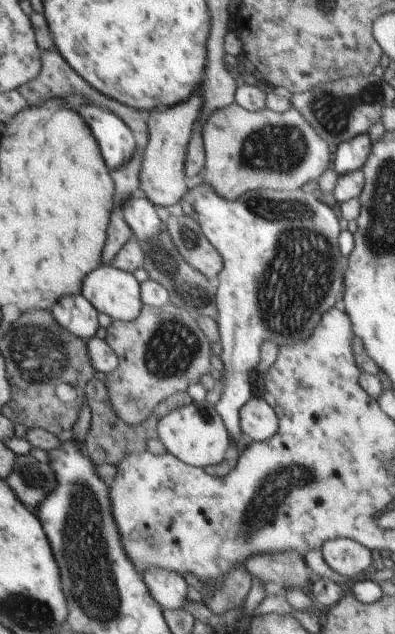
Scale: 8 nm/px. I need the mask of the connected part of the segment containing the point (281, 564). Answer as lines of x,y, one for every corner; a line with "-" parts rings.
298,551
282,553
260,553
244,561
250,575
260,579
264,585
277,583
284,589
304,587
310,583
309,567
304,562
303,554

